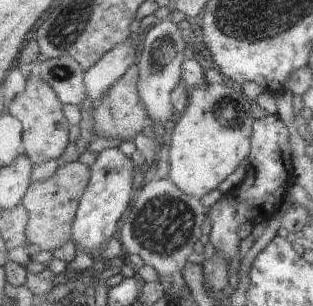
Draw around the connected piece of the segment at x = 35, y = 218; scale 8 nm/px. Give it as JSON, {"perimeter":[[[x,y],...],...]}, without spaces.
{"perimeter":[[[75,161],[58,167],[57,171],[45,181],[30,183],[27,195],[22,200],[24,209],[31,213],[28,217],[26,239],[39,252],[53,253],[70,240],[73,217],[75,217],[79,201],[87,188],[90,177],[91,169],[81,161]]]}

